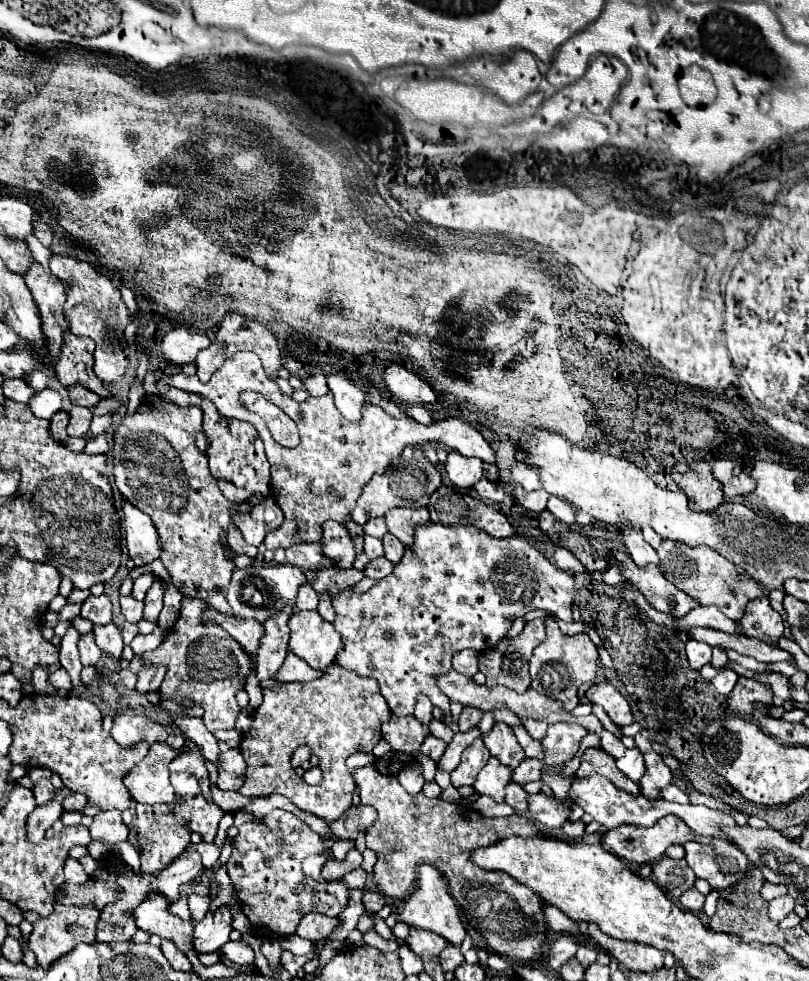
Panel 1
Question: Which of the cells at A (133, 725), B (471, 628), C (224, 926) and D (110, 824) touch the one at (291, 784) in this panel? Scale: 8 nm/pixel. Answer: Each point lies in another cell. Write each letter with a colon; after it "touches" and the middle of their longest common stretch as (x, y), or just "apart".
A: apart
B: touches (368, 678)
C: apart
D: apart

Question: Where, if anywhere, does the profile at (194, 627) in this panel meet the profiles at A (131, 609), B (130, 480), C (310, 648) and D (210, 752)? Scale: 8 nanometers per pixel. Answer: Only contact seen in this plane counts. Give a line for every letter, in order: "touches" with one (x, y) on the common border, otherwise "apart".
A: apart
B: touches (197, 597)
C: apart
D: touches (205, 726)

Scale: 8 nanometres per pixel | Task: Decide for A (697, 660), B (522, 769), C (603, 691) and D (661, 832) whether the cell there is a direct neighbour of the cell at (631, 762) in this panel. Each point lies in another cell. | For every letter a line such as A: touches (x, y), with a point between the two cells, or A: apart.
A: apart
B: apart
C: apart
D: apart

